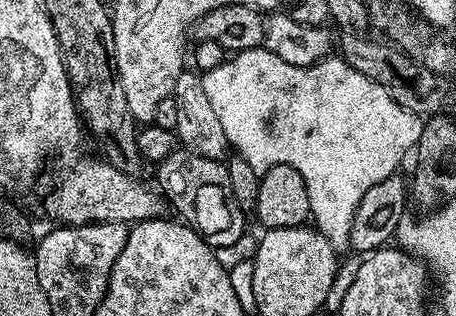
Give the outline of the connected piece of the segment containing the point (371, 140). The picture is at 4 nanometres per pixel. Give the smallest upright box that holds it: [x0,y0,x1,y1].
[202,49,424,252]

